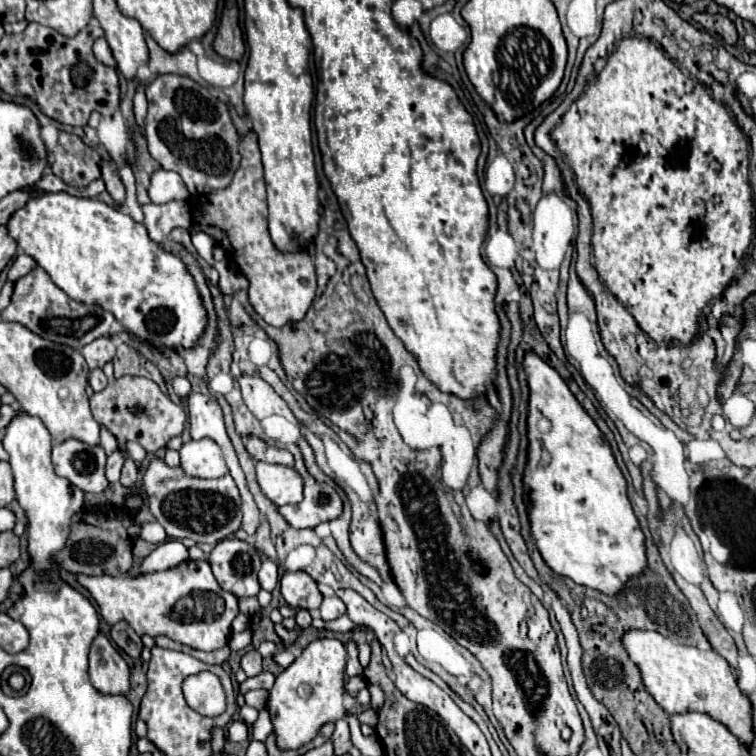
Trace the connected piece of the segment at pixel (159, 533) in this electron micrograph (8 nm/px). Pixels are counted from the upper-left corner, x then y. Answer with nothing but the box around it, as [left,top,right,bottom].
[138,521,166,545]

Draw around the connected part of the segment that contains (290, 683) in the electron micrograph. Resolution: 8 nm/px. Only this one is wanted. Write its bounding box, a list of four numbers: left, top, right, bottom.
[266,639,346,749]

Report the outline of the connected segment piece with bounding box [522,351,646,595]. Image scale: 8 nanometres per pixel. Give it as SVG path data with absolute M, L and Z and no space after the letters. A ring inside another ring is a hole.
M528 351L524 355L524 369L526 369L530 397L528 397L528 417L526 417L528 457L526 457L522 481L530 491L528 521L530 521L534 547L540 551L544 563L554 573L568 577L578 585L598 589L606 595L622 593L624 583L632 575L640 575L640 571L644 571L646 567L644 533L630 507L622 471L618 469L612 449L604 439L602 431L596 427L592 417L582 409L582 405L570 393L568 385L558 375L558 371L546 365L534 351ZM540 417L550 419L552 423L550 433L540 433L536 429L536 421Z

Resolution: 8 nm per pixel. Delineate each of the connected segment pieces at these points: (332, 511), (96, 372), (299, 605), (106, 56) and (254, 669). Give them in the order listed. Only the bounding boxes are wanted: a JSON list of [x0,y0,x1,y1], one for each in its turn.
[[278,481,342,529],[90,369,106,391],[280,571,322,609],[94,37,114,67],[240,649,262,677]]

